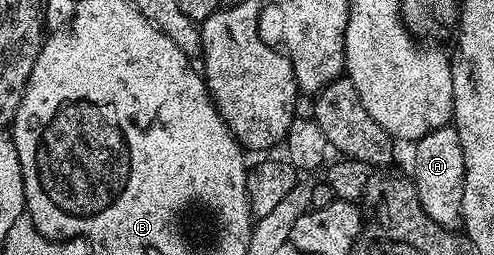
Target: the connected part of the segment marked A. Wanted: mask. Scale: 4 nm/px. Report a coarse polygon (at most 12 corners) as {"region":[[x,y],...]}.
{"region":[[456,128],[416,141],[411,179],[431,222],[462,227]]}

